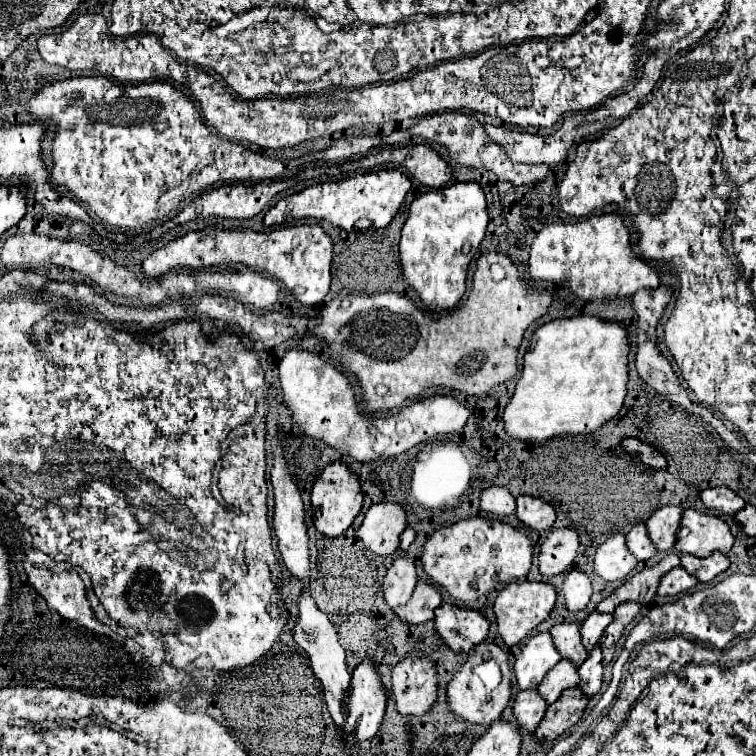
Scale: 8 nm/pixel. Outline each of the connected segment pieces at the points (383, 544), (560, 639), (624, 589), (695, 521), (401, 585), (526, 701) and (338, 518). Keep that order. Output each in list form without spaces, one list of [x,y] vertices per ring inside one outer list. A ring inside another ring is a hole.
[[[376,503],[366,511],[358,537],[370,551],[392,555],[398,551],[400,535],[406,527],[406,511],[398,503]]]
[[[560,623],[550,629],[554,643],[558,645],[558,651],[562,657],[570,657],[574,665],[582,665],[588,657],[588,651],[582,645],[580,635],[580,623]]]
[[[668,553],[656,565],[638,571],[618,591],[614,591],[610,597],[600,601],[596,611],[598,613],[614,613],[614,609],[622,601],[636,601],[636,603],[648,605],[654,599],[654,595],[656,595],[656,589],[658,589],[658,583],[662,579],[662,575],[666,575],[670,569],[674,569],[678,565],[680,565],[680,557],[676,553]]]
[[[694,509],[684,511],[676,541],[676,549],[680,553],[706,557],[714,551],[720,551],[728,555],[732,545],[734,545],[734,537],[726,521]]]
[[[398,557],[394,563],[388,567],[388,573],[384,577],[384,599],[390,607],[404,605],[416,587],[418,575],[416,575],[416,565],[410,557]]]
[[[520,691],[514,701],[514,717],[518,725],[526,731],[534,731],[544,719],[548,703],[538,695],[538,691]]]
[[[336,461],[328,465],[316,479],[314,489],[312,489],[312,507],[314,507],[314,525],[320,533],[326,537],[338,537],[342,531],[346,531],[354,517],[360,513],[364,503],[364,493],[360,487],[360,477],[352,473],[344,463]],[[320,509],[320,515],[318,515]]]

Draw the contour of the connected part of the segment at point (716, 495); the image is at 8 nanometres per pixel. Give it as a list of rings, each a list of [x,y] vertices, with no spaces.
[[[710,487],[710,489],[704,489],[704,491],[700,493],[700,497],[702,497],[702,501],[704,501],[704,505],[706,505],[708,509],[716,509],[716,511],[722,511],[722,513],[726,513],[726,515],[734,515],[734,513],[738,513],[740,509],[746,507],[744,499],[738,497],[738,495],[736,495],[732,489],[728,489],[728,487]]]

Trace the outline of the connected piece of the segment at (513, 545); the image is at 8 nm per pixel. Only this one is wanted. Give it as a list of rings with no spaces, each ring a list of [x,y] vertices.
[[[472,517],[438,529],[424,543],[422,563],[428,577],[442,585],[454,599],[476,601],[498,585],[528,575],[532,565],[532,541],[524,531],[498,519]]]

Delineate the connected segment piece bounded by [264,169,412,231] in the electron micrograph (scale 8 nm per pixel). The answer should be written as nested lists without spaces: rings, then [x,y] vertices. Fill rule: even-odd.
[[[398,169],[390,171],[378,171],[378,173],[364,173],[364,175],[354,175],[344,181],[328,181],[320,185],[306,187],[300,193],[294,193],[282,201],[278,201],[266,215],[264,215],[264,225],[282,225],[290,223],[296,219],[312,217],[312,219],[326,219],[332,225],[352,231],[354,223],[360,217],[368,217],[374,225],[374,229],[388,227],[390,221],[396,217],[406,193],[412,189],[412,181]]]

